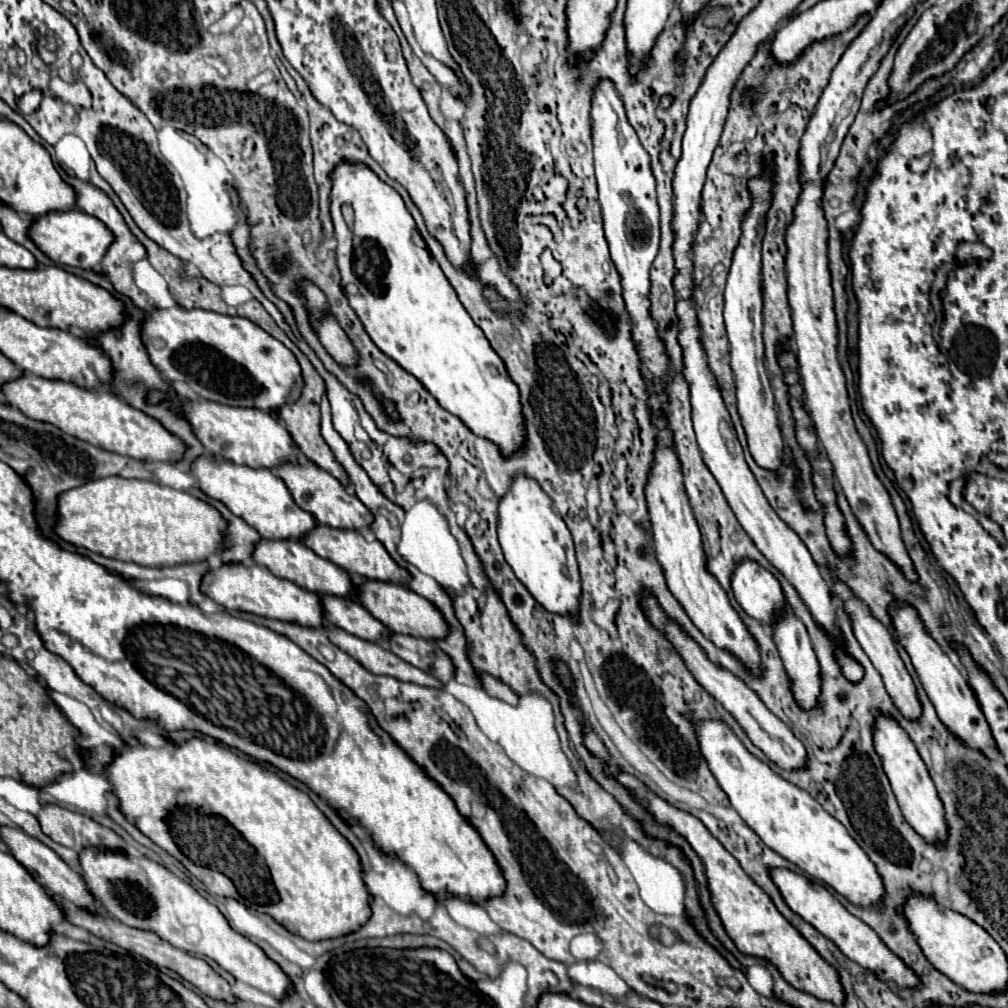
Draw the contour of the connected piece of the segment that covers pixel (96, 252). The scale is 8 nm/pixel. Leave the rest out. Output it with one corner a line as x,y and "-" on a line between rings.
78,208
68,212
50,212
46,216
34,218
30,226
30,238
54,262
78,268
94,268
96,264
100,264
110,244
114,242
114,234
108,230
104,222

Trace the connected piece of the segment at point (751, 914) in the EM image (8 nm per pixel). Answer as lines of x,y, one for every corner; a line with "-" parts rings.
616,772
616,778
620,780
620,784
628,784
628,788
636,788
636,798
656,816
656,820
672,826
676,832
686,836
686,840
698,852
710,882
712,904
718,910
722,924
728,936
738,946
738,950
748,956
758,956
772,962
780,970
784,980
788,980
796,990
808,992
820,1000
828,1000
834,1006
842,1006
846,1000
846,994
840,984
838,970
832,964
828,964
816,952
816,948
778,912
770,896
740,868
740,864
736,864
736,858
708,832
708,828
698,818
674,808
660,796
648,796
648,792
644,792
644,788
636,784
634,776
624,776
624,772

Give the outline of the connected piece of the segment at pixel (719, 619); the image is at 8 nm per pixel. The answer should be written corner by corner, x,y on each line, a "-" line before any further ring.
654,414
654,424
660,434
656,440
656,458
652,462
650,478
646,484
646,500
652,522
652,538
656,558
664,568
666,582
670,592
680,600
682,608
690,616
690,620
700,628
704,636
708,636
716,646
730,650
734,656
744,660
752,672
760,672
760,654
756,652
756,640
752,640
750,632
744,628
744,622
730,606
730,600
718,580
708,572
706,554
702,550
700,530
694,520
692,508
688,504
688,496
684,492
684,482
680,476
680,462
676,460
676,450
672,448
672,432
666,428
666,420
660,414

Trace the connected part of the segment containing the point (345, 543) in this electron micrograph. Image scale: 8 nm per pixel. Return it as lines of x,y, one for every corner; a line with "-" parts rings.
316,526
308,536
304,536
304,544
314,550
318,556
330,560
332,564
340,566
342,570
350,574
358,574
366,580
380,580
380,582
392,582
392,584
406,584
410,580
410,572
406,568
400,568
382,542
376,538
368,540
362,532
356,530
340,530
332,526

